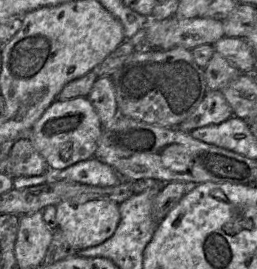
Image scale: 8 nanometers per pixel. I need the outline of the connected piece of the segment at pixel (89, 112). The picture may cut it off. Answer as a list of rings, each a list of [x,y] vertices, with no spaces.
[[[87,97],[55,100],[24,136],[30,138],[51,172],[57,173],[77,162],[94,157],[102,123]]]

